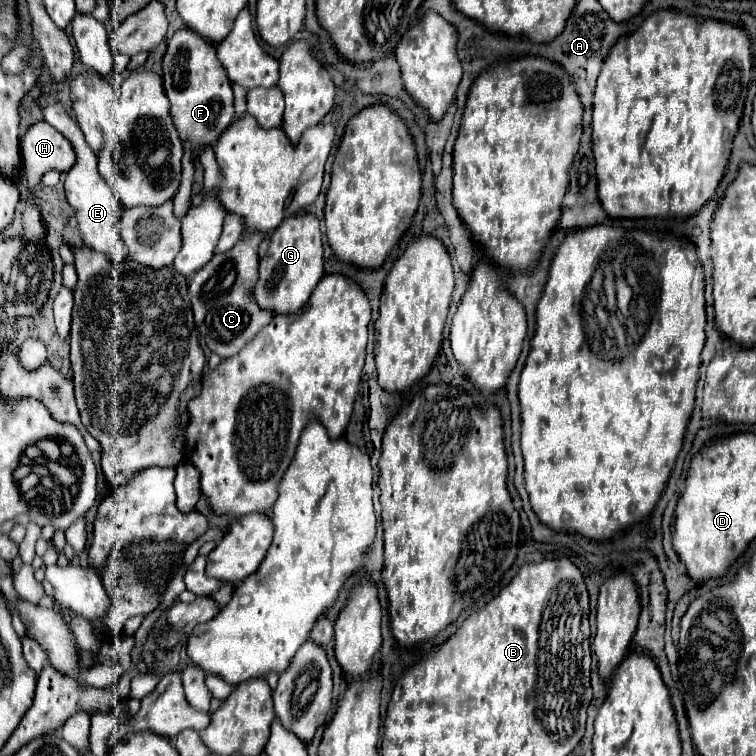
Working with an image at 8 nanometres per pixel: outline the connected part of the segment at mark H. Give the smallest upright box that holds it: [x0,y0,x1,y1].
[21,122,76,189]

